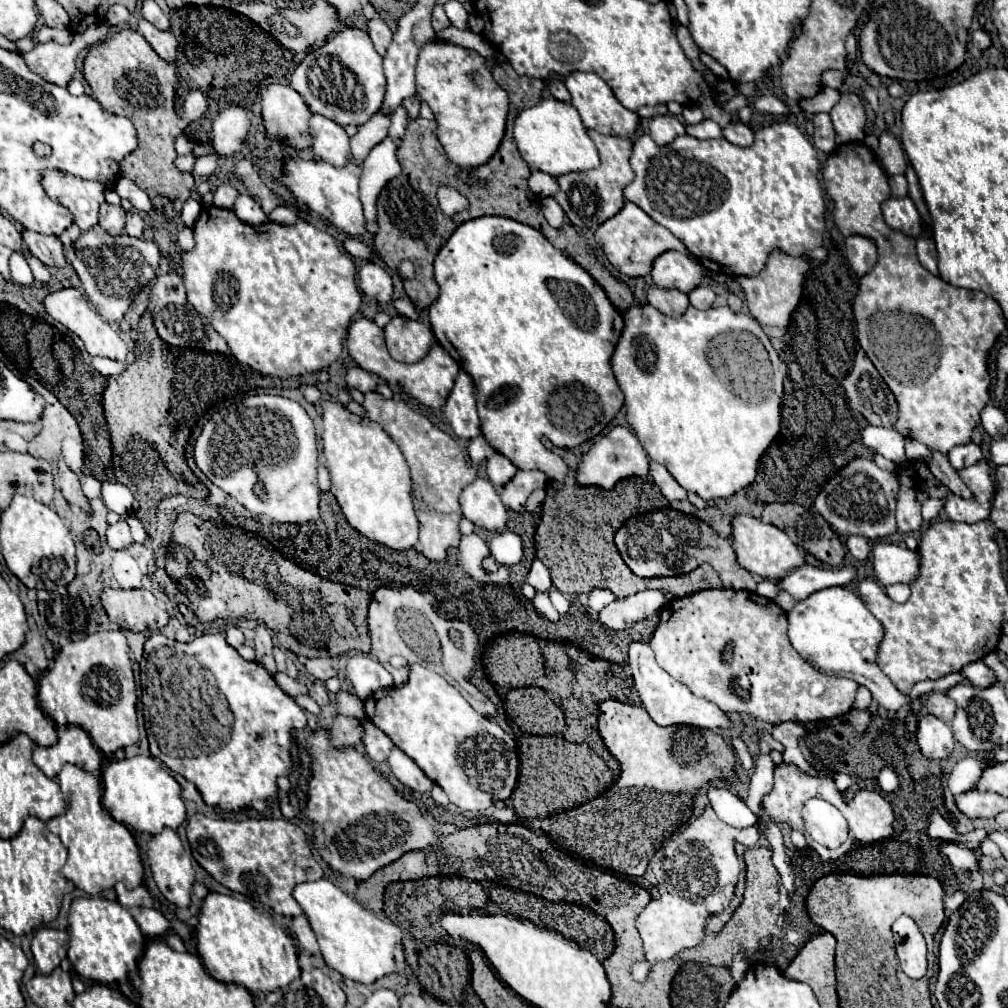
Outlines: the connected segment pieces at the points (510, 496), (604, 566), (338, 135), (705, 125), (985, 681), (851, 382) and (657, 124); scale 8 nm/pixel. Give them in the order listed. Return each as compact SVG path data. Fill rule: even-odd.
M518 470L516 476L504 484L502 488L502 502L504 506L516 510L516 512L522 512L526 508L526 500L528 496L536 490L536 488L542 488L548 484L548 478L538 472L538 470L530 470L530 472L524 472L524 470Z
M580 460L570 462L570 470L564 482L550 482L546 486L546 500L542 504L542 518L536 528L534 546L536 546L536 558L544 562L544 566L550 570L552 584L562 594L584 594L590 592L592 586L600 578L608 578L608 588L618 596L626 598L634 592L646 590L646 588L664 588L670 596L684 596L692 594L702 588L712 588L712 578L702 578L702 574L696 574L696 570L682 574L682 576L670 576L670 578L638 578L620 558L616 546L614 546L614 532L636 514L644 514L650 510L674 506L682 512L688 512L692 516L700 516L698 508L692 506L688 500L682 502L668 502L660 488L646 478L630 476L620 480L612 490L604 490L600 486L582 486L576 484L576 468Z
M312 114L310 136L316 158L332 166L344 166L350 158L350 136L344 132L342 126L328 120L326 116Z
M705 119L700 124L686 126L686 134L696 136L699 140L718 139L722 137L722 129L714 121Z
M982 660L964 666L962 672L964 672L966 680L970 680L970 684L974 684L974 686L988 688L988 686L996 684L996 674L994 674L994 672L992 672L992 670L982 662Z
M864 350L856 352L852 372L842 380L850 406L868 420L872 426L894 428L898 416L898 404L890 388L868 360Z
M666 114L666 116L654 116L654 118L650 118L648 134L652 136L652 140L658 146L664 146L664 144L672 144L672 140L676 136L684 134L684 126L674 116L670 116L670 114Z

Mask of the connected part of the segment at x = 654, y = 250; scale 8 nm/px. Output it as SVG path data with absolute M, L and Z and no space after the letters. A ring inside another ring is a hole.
M626 202L624 208L610 220L606 220L602 226L598 226L596 230L596 240L602 246L606 258L610 260L610 264L626 276L642 276L646 278L650 274L652 268L652 260L656 256L660 256L666 250L680 250L680 252L688 252L686 246L674 236L670 234L664 226L660 226L658 222L654 222L642 208L638 208L632 202Z

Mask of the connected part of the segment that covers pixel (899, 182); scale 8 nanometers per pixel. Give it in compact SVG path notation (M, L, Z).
M902 174L898 176L890 176L890 188L892 188L892 196L896 198L904 198L908 196L908 184L906 184L906 178Z

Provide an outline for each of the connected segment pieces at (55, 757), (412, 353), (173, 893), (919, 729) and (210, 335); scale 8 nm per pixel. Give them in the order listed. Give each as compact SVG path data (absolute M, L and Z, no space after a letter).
M70 726L60 732L54 746L38 746L34 750L34 764L48 778L56 778L64 764L74 764L90 774L100 776L100 750L92 744L92 740L82 728Z
M404 316L392 318L384 328L384 334L390 356L398 362L408 364L418 362L434 342L434 334L428 326Z
M164 828L148 842L148 860L160 892L178 908L190 906L194 868L176 830Z
M920 714L916 726L916 744L926 758L942 760L952 754L956 740L944 720L932 714Z
M168 272L160 278L156 278L154 286L150 288L150 314L156 326L158 336L170 344L170 346L178 346L178 348L188 348L192 344L204 348L206 352L226 352L226 340L212 328L212 324L200 316L186 300L186 290L182 284L180 274L176 272Z

